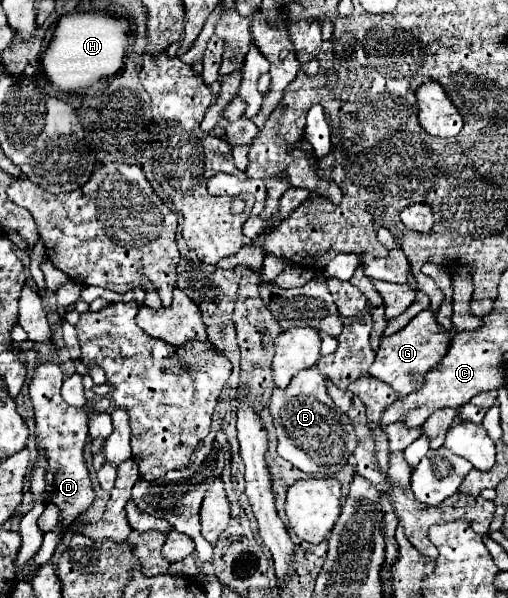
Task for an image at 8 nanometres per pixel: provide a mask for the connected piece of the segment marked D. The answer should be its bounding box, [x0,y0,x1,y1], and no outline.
[29,362,95,528]

